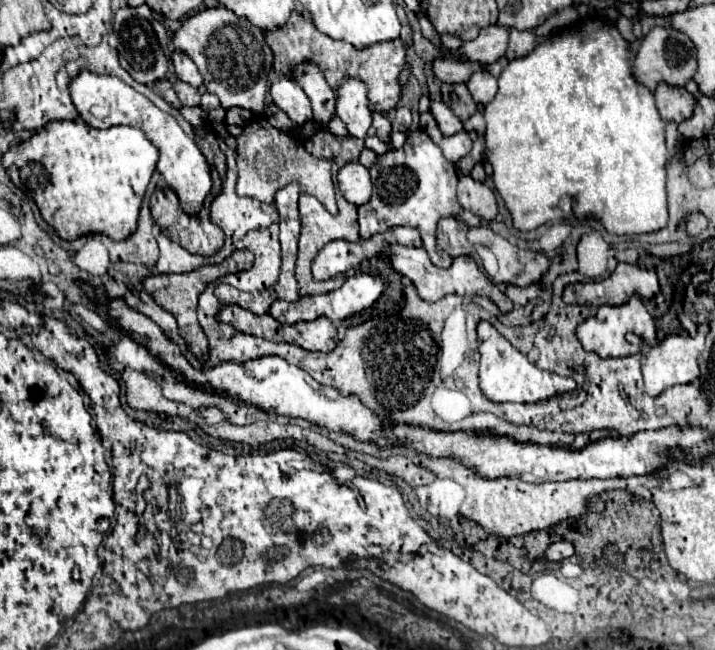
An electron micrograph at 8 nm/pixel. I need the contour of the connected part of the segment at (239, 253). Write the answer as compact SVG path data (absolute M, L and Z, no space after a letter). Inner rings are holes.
M235 250L229 258L225 258L221 264L215 264L215 266L201 266L201 268L195 268L191 272L185 272L185 274L155 274L155 276L147 276L143 280L143 288L145 292L149 292L155 302L165 308L167 312L171 312L179 324L179 332L183 336L183 340L187 342L187 348L193 356L201 358L201 360L207 360L207 336L205 332L201 330L199 326L199 320L197 320L197 298L199 294L203 292L203 288L221 278L223 274L229 274L229 272L241 272L241 270L249 270L253 266L253 254L249 250Z

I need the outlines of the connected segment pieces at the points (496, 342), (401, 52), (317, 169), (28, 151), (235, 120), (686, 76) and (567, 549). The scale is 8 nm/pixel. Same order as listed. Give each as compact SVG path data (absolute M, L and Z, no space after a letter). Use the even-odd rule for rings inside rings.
M489 322L477 324L479 334L479 354L481 354L481 368L479 368L479 384L483 394L493 402L539 402L547 400L555 394L563 394L575 388L573 378L563 378L553 372L541 370L527 360L511 342L507 342Z
M297 10L291 12L291 18L275 28L265 32L265 40L275 52L275 60L321 60L321 70L331 86L331 90L337 96L337 88L347 80L347 78L359 78L361 82L367 84L367 100L369 106L377 112L387 112L393 110L401 98L401 88L397 84L399 72L405 66L405 48L401 40L395 42L383 42L365 50L357 50L349 46L347 42L339 42L329 38L327 34L319 34L319 30L313 26L313 22L299 14Z
M265 118L253 120L237 136L237 194L261 202L273 202L273 196L277 190L281 190L281 186L297 180L301 184L301 192L315 196L331 214L337 214L331 164L331 160L311 156L297 138L273 128Z
M51 120L51 122L47 122L41 130L33 132L33 136L31 136L29 140L21 142L19 146L15 146L15 148L11 148L9 152L3 154L3 166L5 166L5 170L7 170L9 178L11 178L11 182L35 200L35 204L37 204L37 208L39 208L43 220L45 220L45 222L55 230L55 234L57 234L59 238L63 238L63 240L75 240L75 238L79 238L79 236L97 234L97 232L109 236L111 240L125 240L125 238L129 238L129 234L133 234L133 230L137 228L137 210L139 210L141 200L143 200L143 196L145 196L145 190L147 190L147 184L149 184L151 174L153 174L153 170L155 170L155 164L157 164L157 148L145 138L143 130L133 128L133 126L111 126L111 128L105 128L105 130L97 130L97 128L91 128L89 124L85 124L83 120Z
M229 108L225 122L227 124L235 124L235 126L245 126L251 118L253 118L253 114L249 110L245 112L243 108Z
M655 26L641 42L641 48L635 58L635 78L647 86L651 92L665 82L669 86L685 86L697 72L697 50L693 42L679 30Z
M559 540L559 542L553 542L549 544L549 548L545 550L545 558L551 560L551 562L561 562L565 558L573 556L573 544L567 542L567 540Z

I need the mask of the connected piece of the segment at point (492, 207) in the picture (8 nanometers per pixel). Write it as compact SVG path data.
M471 176L459 178L457 200L465 210L471 210L485 220L493 220L497 216L495 194L483 182L475 182Z

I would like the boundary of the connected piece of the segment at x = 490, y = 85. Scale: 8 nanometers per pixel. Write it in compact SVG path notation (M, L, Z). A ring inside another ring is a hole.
M477 70L467 80L467 88L477 104L489 104L497 94L497 80L491 74Z

